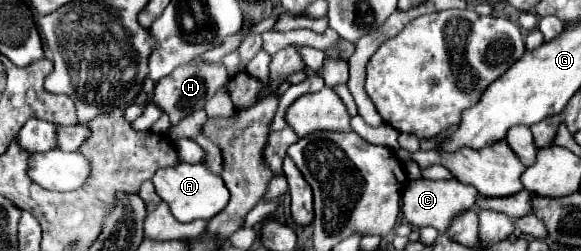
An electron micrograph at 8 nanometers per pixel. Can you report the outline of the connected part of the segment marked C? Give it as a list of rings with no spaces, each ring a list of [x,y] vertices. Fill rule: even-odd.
[[[418,178],[418,180],[410,180],[408,188],[404,190],[404,196],[402,196],[402,214],[416,228],[434,226],[438,232],[446,232],[448,226],[450,226],[450,220],[458,212],[474,208],[476,196],[478,196],[476,188],[472,188],[470,184],[460,182],[458,178],[448,178],[448,180]]]

